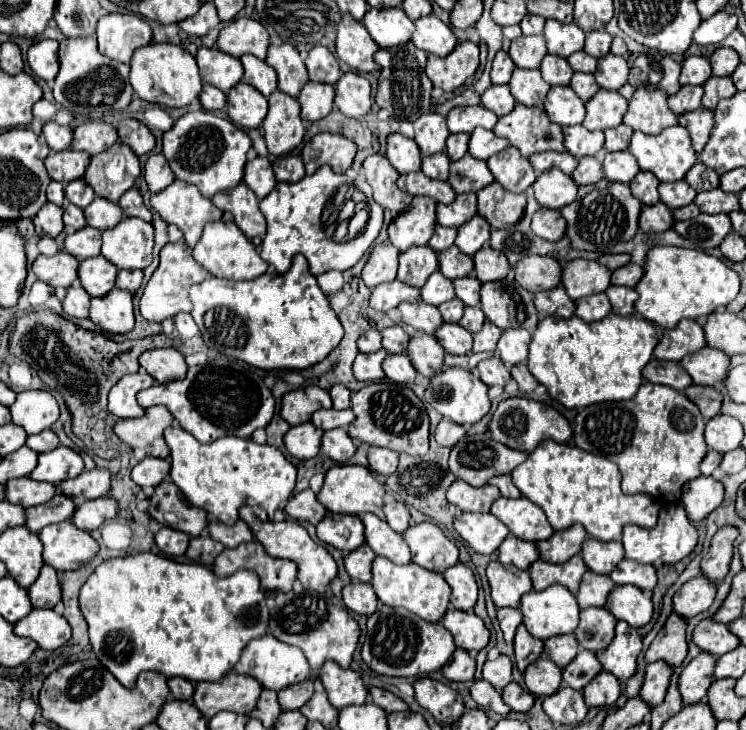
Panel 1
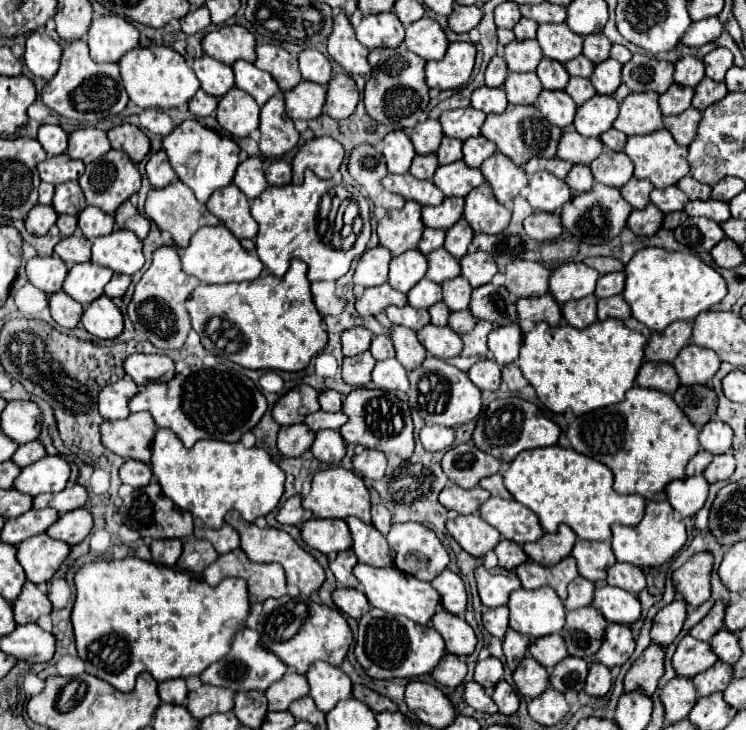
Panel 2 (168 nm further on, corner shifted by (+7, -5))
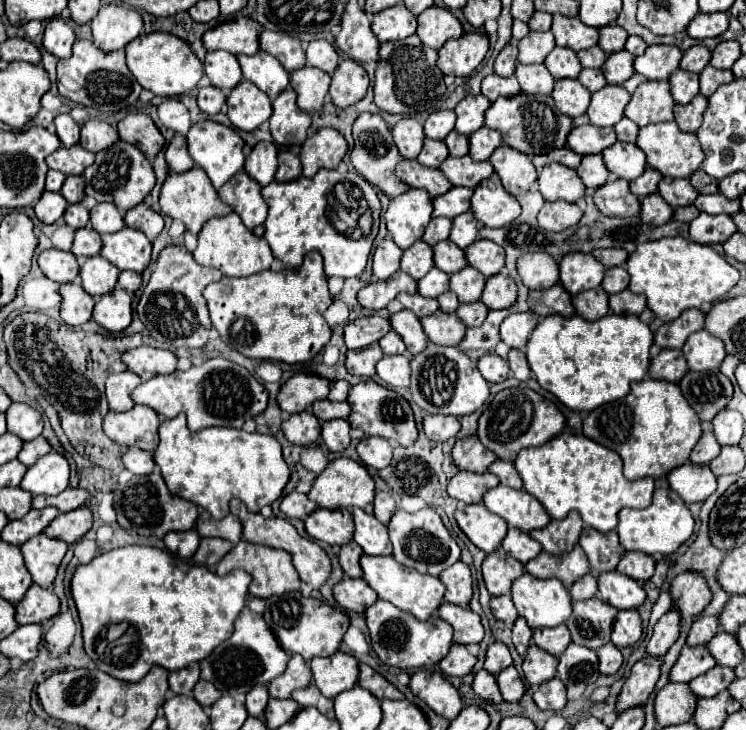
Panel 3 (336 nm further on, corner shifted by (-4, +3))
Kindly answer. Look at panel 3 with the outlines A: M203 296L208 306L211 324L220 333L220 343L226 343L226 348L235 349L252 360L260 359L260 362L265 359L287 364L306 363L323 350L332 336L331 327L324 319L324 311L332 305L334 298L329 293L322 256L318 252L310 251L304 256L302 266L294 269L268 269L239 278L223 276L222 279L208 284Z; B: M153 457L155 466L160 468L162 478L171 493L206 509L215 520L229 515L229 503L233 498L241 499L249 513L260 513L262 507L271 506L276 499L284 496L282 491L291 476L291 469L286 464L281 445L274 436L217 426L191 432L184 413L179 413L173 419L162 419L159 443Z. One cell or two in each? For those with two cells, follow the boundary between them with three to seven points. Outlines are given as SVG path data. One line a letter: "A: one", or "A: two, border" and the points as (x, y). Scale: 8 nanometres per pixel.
A: one
B: one

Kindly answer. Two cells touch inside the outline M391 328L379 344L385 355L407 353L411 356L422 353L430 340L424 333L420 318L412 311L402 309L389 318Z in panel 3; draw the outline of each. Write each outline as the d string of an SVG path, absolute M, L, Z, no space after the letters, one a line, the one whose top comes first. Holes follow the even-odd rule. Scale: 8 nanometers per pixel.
M402 309L393 313L389 318L391 329L394 329L402 340L407 349L407 354L414 356L422 353L430 340L424 333L420 318L416 317L412 311Z
M391 328L390 331L388 331L382 339L380 339L379 344L385 355L407 353L406 345L402 340L402 337L400 337L400 335L398 335L398 333Z

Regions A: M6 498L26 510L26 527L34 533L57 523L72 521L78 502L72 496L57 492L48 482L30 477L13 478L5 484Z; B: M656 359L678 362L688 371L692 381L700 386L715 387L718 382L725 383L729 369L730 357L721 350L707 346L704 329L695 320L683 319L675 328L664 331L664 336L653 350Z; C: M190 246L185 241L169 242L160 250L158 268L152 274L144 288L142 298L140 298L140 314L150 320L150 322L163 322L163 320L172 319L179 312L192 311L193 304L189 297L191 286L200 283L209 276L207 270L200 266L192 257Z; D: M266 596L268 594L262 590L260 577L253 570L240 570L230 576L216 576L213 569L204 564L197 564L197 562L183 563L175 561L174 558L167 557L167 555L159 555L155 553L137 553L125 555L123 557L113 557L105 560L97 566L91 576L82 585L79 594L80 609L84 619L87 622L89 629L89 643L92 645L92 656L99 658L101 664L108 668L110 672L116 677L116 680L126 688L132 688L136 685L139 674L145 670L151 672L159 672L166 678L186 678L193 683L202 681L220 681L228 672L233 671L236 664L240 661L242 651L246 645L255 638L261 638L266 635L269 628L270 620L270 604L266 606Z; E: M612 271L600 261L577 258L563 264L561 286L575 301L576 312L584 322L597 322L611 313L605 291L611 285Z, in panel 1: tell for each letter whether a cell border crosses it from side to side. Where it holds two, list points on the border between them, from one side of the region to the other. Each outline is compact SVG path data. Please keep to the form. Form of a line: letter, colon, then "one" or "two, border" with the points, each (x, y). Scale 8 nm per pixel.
A: two, border (57, 493), (47, 501), (31, 505), (25, 509)
B: two, border (706, 345), (693, 353), (688, 353), (679, 363)
C: one
D: one
E: two, border (604, 293), (586, 295), (579, 297), (575, 301)

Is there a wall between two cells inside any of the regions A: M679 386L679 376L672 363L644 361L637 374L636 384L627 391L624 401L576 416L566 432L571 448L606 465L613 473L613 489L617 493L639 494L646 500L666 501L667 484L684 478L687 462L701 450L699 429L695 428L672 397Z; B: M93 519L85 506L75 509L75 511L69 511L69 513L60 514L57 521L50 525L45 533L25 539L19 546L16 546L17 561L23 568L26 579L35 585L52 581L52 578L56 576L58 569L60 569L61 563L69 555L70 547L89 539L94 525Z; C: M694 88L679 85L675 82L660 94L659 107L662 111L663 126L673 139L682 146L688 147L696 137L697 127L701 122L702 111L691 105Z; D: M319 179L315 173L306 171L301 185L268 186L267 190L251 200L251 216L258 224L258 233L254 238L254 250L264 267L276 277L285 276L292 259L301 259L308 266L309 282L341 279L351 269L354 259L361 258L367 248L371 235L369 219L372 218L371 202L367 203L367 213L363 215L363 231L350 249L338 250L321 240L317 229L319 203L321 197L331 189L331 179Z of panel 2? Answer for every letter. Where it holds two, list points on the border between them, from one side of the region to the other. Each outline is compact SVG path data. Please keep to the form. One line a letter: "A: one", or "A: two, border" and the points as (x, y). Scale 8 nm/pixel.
A: two, border (635, 385), (654, 388), (671, 394)
B: two, border (45, 534), (58, 540), (70, 546)
C: two, border (692, 106), (677, 114), (664, 116)
D: one

